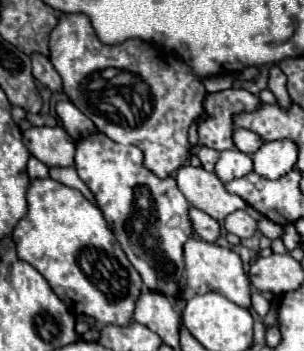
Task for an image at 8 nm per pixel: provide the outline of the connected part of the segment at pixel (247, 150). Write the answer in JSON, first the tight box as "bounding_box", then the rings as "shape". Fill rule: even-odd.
{"bounding_box":[234,128,264,154],"shape":[[[238,128],[238,130],[234,132],[234,144],[236,144],[236,148],[238,148],[240,152],[244,152],[244,154],[254,154],[254,152],[258,152],[258,148],[264,144],[264,140],[262,140],[262,136],[258,136],[258,134],[252,132],[252,130]]]}

